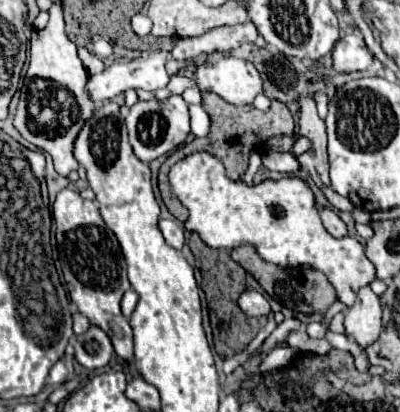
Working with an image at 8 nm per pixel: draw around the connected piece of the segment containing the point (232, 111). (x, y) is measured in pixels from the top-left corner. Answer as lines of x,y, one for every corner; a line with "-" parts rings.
203,94
203,108
209,112
211,116
211,134
207,138
195,138
191,140
189,144
183,144
181,148
177,148
163,164
161,164
161,170
159,170
159,192
161,192
161,198
165,202
165,206
169,208
169,212
185,222
187,220
187,208
171,194
171,188
169,188
169,180
167,180
167,172
169,168
179,162
181,158
189,156
189,154
195,154
195,152
209,152
213,156
217,156
225,170
227,170
227,176
231,180
239,180
241,174
245,174
247,170
247,160
249,160
249,154
253,150
257,152
263,152
265,150
265,140
273,134
287,134
287,136
293,136
293,116
291,112
287,110
287,106
279,100
273,100
271,102
271,108
267,112
261,112
261,110
255,110
253,106
249,104
243,104
243,106
233,106
229,102
225,102
223,98
219,98
217,94

